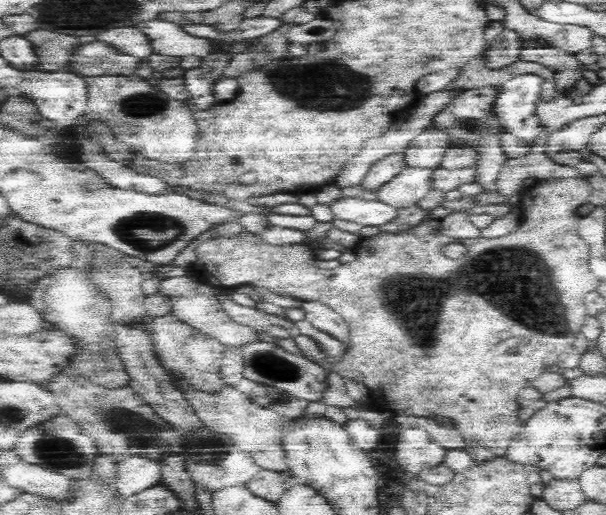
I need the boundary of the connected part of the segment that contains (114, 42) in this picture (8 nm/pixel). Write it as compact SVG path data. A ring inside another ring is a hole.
M136 26L107 29L96 37L120 52L139 58L147 59L155 53L151 44L152 40Z

